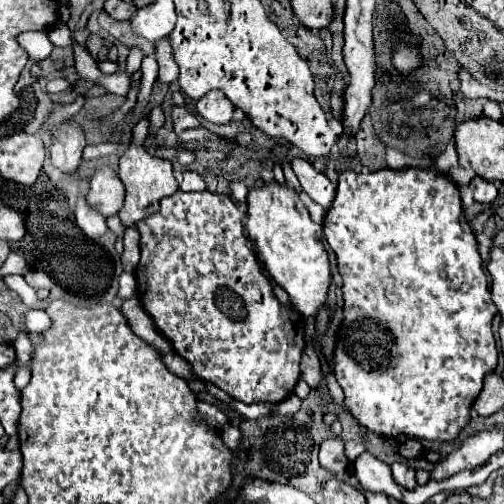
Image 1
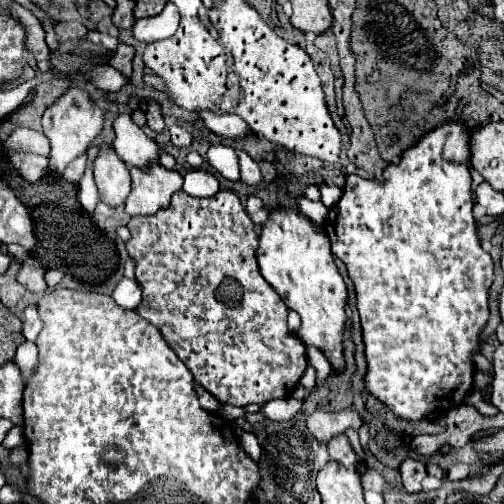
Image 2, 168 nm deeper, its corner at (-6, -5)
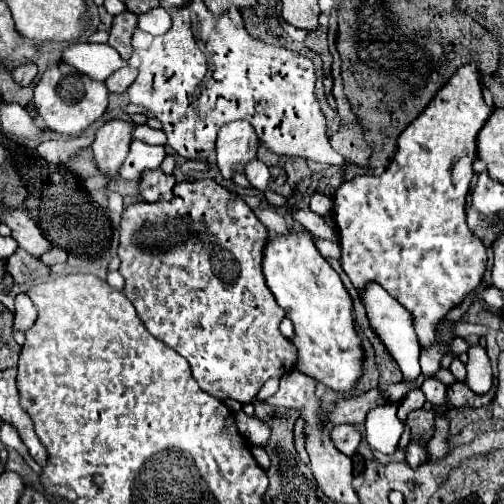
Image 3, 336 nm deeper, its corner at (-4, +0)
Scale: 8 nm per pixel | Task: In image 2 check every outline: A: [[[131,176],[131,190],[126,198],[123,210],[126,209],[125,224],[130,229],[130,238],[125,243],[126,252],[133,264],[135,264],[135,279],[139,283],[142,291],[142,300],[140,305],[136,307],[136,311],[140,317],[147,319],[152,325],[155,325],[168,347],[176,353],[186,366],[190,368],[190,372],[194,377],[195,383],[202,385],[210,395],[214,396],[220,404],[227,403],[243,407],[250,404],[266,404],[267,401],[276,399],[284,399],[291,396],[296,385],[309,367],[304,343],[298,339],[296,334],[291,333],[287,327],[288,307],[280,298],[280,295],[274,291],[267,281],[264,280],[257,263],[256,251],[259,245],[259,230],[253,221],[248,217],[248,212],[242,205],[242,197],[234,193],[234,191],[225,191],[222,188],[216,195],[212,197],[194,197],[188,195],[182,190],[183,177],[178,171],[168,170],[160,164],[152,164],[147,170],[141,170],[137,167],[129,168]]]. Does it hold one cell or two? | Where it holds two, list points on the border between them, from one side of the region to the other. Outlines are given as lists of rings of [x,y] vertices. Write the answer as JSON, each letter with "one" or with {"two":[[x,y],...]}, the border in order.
{"A":{"two":[[181,190],[170,198],[164,208],[152,214],[136,214],[128,218]]}}

